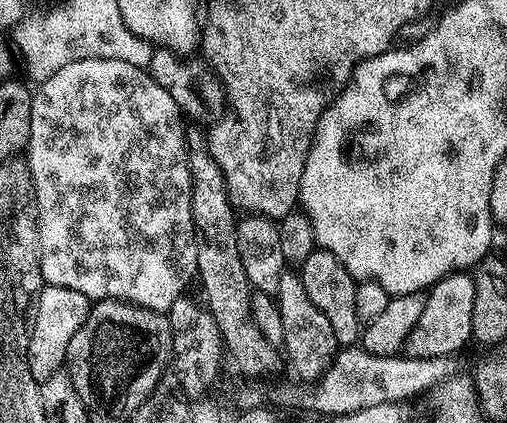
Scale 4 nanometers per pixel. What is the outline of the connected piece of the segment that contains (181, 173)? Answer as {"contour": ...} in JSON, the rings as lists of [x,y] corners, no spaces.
{"contour":[[[88,58],[75,60],[55,72],[55,76],[40,83],[33,90],[31,104],[31,140],[27,151],[27,161],[33,177],[33,196],[37,200],[37,227],[41,245],[41,276],[50,286],[75,288],[91,300],[117,298],[120,302],[132,302],[148,310],[168,312],[171,304],[186,293],[189,281],[194,281],[197,272],[197,229],[193,227],[191,216],[191,172],[189,152],[185,148],[186,125],[181,110],[155,84],[148,69],[127,64],[121,60]]]}

